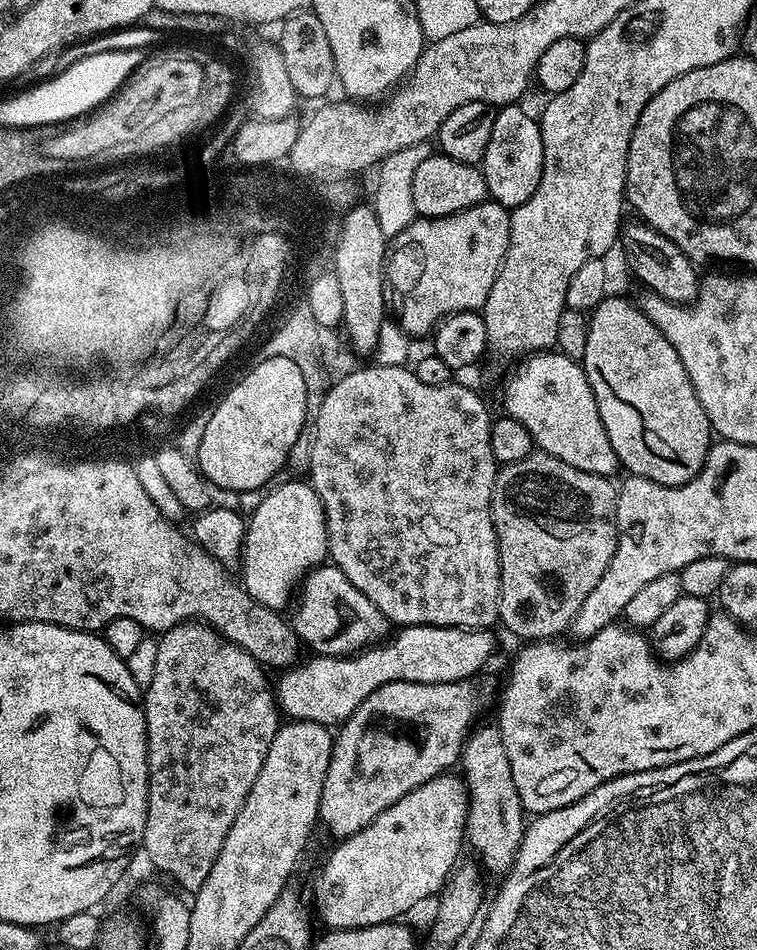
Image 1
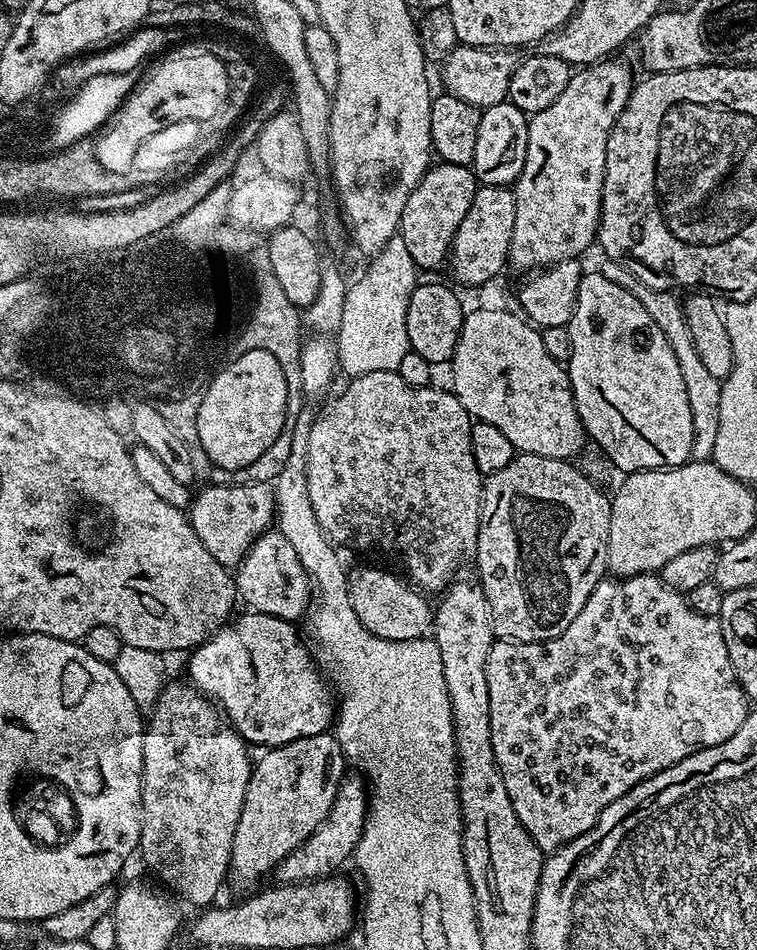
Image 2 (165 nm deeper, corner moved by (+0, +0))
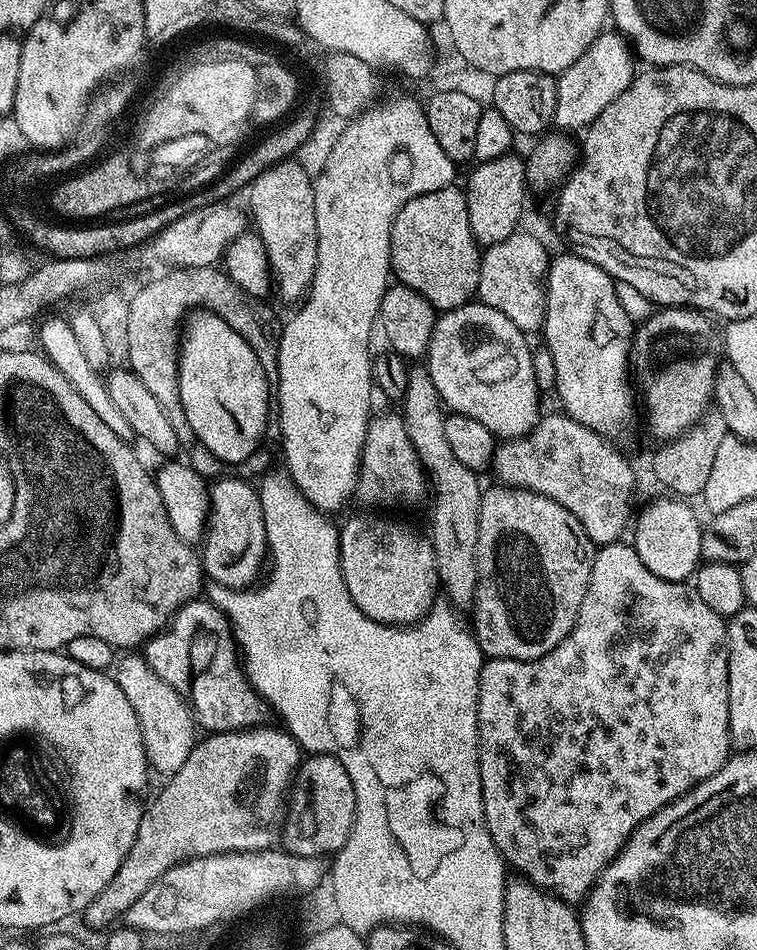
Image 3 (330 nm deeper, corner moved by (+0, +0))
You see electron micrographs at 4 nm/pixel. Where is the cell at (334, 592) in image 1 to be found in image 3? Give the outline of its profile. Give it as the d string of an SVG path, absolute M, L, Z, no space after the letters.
M232 476L210 488L208 522L202 537L202 567L211 583L243 590L257 579L256 571L263 560L265 563L268 539L259 491L247 479Z

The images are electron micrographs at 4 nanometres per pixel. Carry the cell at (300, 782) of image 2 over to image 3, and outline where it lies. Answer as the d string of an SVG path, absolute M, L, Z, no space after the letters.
M312 754L303 761L298 775L294 780L294 787L290 792L290 805L286 814L286 821L282 829L282 844L294 856L323 856L331 857L339 852L352 833L354 818L356 817L356 795L354 782L350 782L350 774L346 774L346 766L338 762L338 758L323 754Z

